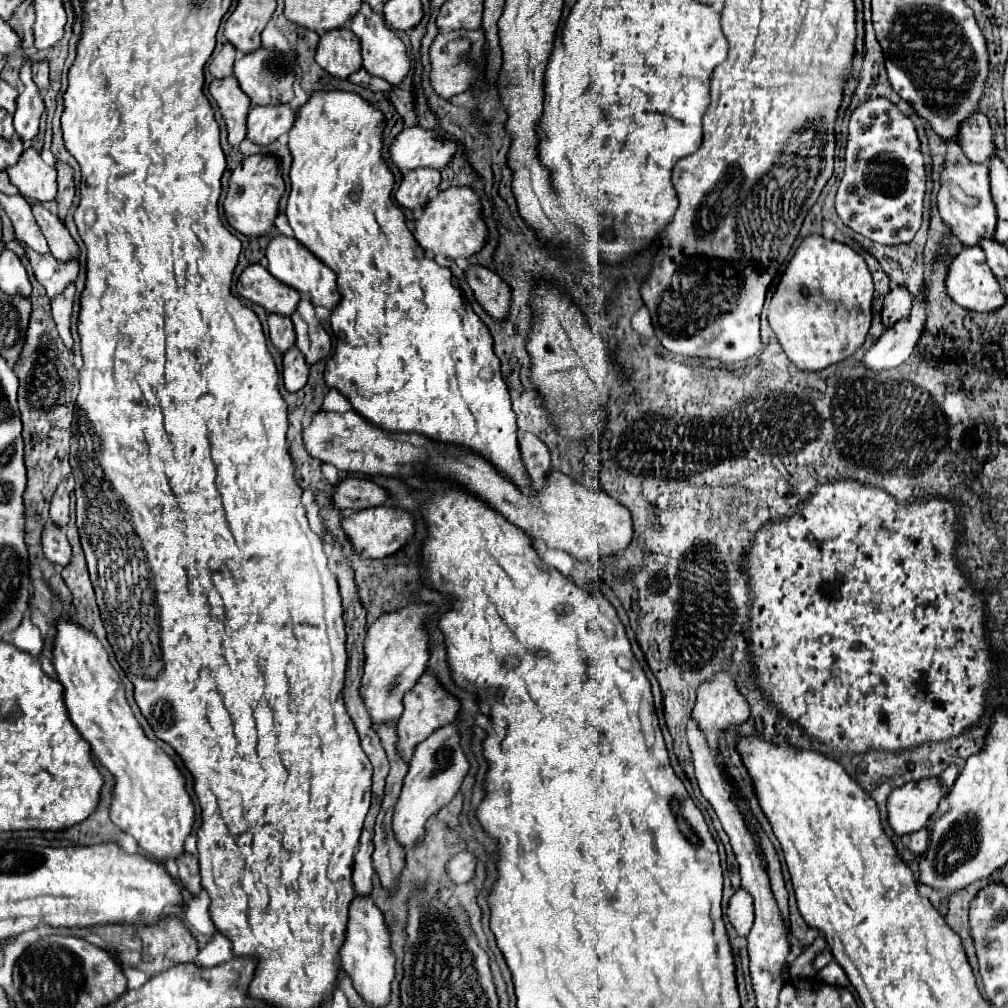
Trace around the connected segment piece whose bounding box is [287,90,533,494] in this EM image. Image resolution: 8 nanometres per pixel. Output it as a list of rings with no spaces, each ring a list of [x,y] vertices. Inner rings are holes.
[[[331,90],[331,92],[317,92],[317,94],[313,92],[309,96],[309,100],[301,108],[297,108],[295,122],[293,122],[291,132],[289,132],[287,146],[289,146],[291,156],[293,156],[293,166],[289,172],[291,194],[287,200],[287,218],[289,218],[289,224],[295,232],[295,238],[337,274],[337,286],[341,292],[341,302],[331,312],[331,330],[335,334],[337,344],[335,344],[335,354],[333,354],[331,362],[327,362],[327,368],[325,368],[325,382],[329,388],[337,388],[353,404],[355,412],[359,412],[361,416],[365,416],[373,424],[377,424],[389,432],[417,432],[417,434],[423,434],[431,440],[471,448],[471,450],[483,454],[487,460],[491,460],[501,472],[509,474],[509,478],[523,492],[531,494],[533,484],[527,478],[521,456],[519,456],[515,412],[511,410],[511,400],[509,400],[509,392],[507,392],[507,386],[503,382],[503,376],[501,376],[499,358],[493,354],[491,334],[485,328],[485,324],[479,320],[479,316],[473,312],[471,304],[465,302],[461,290],[453,284],[451,270],[439,266],[433,258],[427,258],[423,248],[419,248],[413,232],[407,228],[405,214],[397,206],[397,202],[393,200],[395,178],[393,178],[393,174],[383,158],[383,128],[385,128],[385,118],[383,118],[381,110],[371,106],[367,100],[363,100],[355,92]]]

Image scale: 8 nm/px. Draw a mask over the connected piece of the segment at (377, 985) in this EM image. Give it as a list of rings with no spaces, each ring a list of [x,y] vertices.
[[[357,896],[349,906],[349,922],[345,930],[345,942],[341,946],[341,968],[351,976],[355,990],[371,1006],[385,1006],[391,994],[391,982],[395,978],[395,956],[389,948],[389,932],[383,922],[381,910],[371,896]]]

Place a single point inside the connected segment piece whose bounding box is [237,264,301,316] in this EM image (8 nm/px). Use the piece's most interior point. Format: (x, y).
(256, 284)

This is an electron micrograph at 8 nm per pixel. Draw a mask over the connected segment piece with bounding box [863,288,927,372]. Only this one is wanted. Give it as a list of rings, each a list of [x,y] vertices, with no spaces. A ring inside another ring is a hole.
[[[921,288],[913,300],[909,316],[901,318],[893,328],[881,334],[875,346],[865,354],[863,364],[875,372],[903,364],[913,354],[917,340],[923,334],[925,320],[927,320],[925,290]]]

